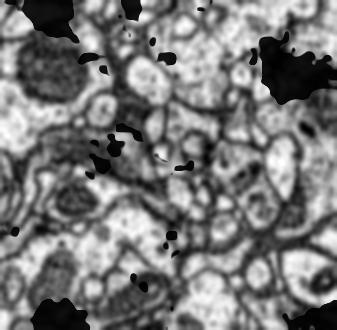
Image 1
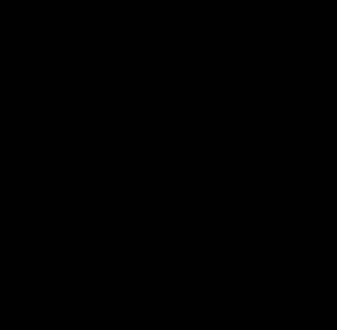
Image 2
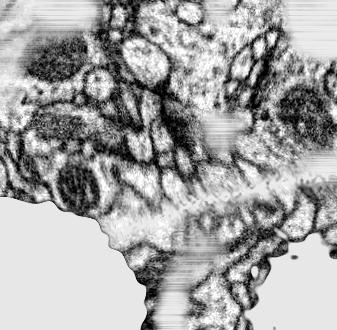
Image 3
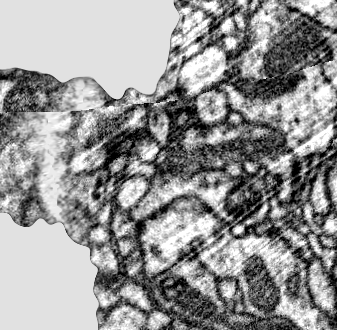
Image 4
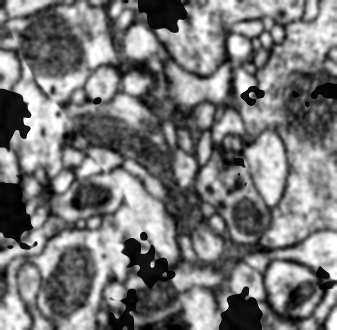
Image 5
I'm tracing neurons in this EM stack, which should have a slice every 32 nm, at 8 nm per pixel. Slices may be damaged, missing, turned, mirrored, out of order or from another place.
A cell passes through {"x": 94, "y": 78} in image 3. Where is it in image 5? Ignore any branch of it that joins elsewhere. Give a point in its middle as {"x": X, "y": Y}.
{"x": 102, "y": 85}

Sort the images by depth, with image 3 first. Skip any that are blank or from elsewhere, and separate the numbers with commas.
3, 4, 1, 5

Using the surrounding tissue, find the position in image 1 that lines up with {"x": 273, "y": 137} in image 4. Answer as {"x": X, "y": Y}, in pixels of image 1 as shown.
{"x": 46, "y": 136}

